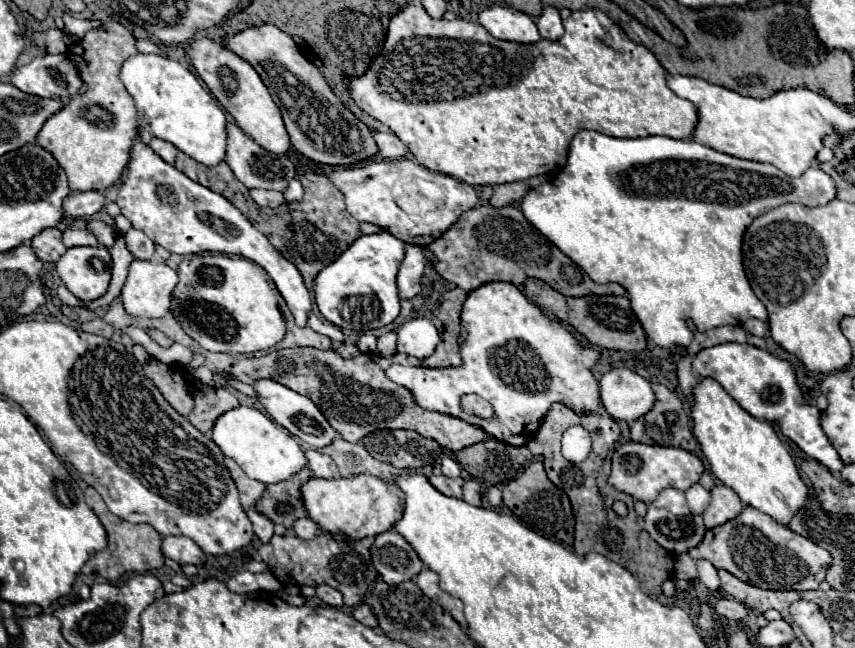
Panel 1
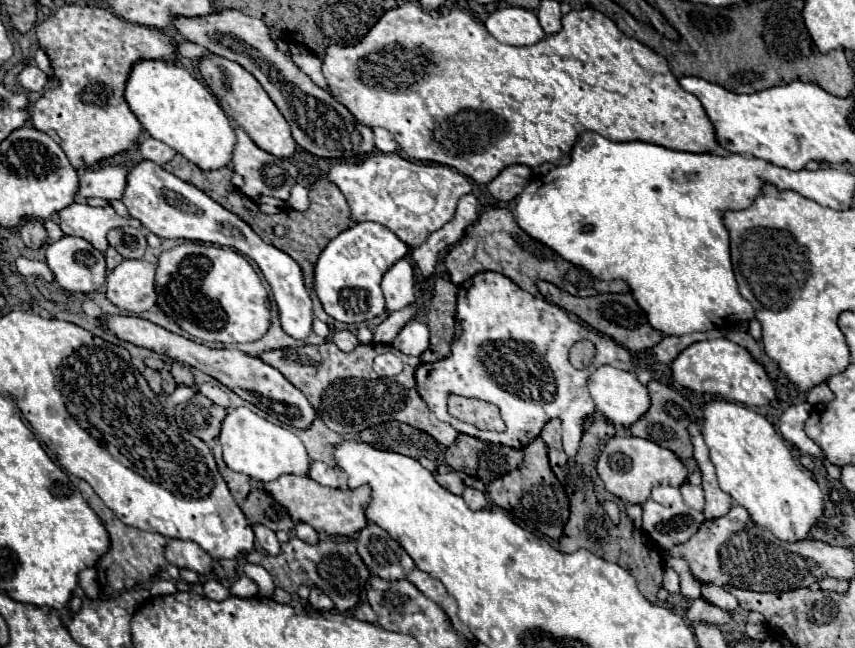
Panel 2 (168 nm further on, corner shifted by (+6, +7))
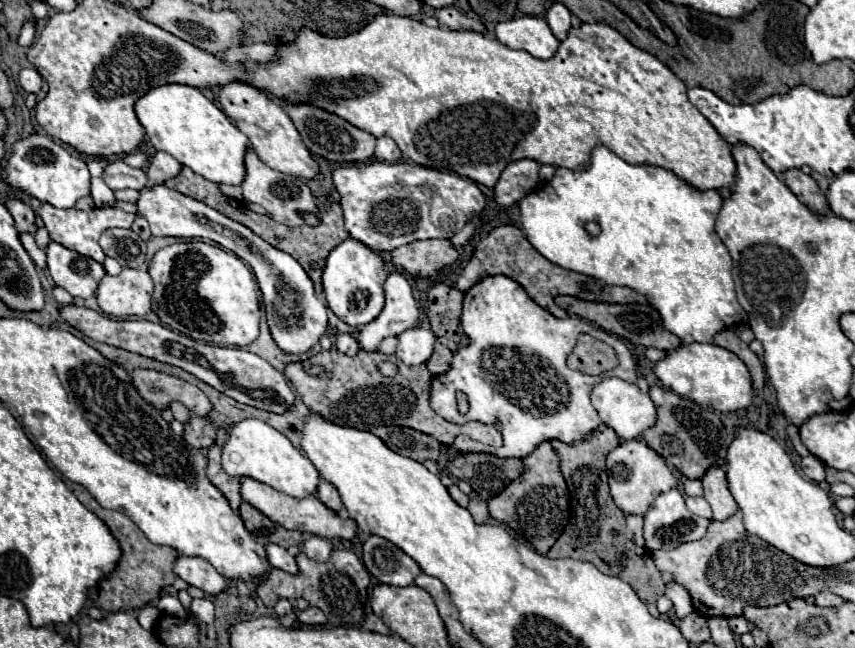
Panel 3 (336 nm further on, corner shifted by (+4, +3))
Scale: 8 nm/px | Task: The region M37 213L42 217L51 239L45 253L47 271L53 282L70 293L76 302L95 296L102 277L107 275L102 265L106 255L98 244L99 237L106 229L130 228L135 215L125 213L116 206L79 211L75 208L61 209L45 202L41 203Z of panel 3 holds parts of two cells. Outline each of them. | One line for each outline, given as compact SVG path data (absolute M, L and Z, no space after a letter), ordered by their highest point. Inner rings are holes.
M42 202L40 209L37 210L38 216L42 217L46 230L50 235L51 242L59 243L62 247L76 251L84 257L91 257L98 263L106 260L106 255L98 244L99 237L106 229L111 228L130 228L134 222L135 215L125 213L116 206L93 208L89 211L79 211L75 208L61 209Z
M50 242L45 250L47 271L57 287L62 287L76 302L93 297L106 270L91 257Z

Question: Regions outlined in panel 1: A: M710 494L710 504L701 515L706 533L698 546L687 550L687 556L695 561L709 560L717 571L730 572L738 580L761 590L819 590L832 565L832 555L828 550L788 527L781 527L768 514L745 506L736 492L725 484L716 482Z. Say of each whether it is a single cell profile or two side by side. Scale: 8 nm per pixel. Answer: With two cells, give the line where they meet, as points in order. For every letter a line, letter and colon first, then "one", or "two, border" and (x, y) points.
A: two, border (745, 506), (731, 519), (706, 529)

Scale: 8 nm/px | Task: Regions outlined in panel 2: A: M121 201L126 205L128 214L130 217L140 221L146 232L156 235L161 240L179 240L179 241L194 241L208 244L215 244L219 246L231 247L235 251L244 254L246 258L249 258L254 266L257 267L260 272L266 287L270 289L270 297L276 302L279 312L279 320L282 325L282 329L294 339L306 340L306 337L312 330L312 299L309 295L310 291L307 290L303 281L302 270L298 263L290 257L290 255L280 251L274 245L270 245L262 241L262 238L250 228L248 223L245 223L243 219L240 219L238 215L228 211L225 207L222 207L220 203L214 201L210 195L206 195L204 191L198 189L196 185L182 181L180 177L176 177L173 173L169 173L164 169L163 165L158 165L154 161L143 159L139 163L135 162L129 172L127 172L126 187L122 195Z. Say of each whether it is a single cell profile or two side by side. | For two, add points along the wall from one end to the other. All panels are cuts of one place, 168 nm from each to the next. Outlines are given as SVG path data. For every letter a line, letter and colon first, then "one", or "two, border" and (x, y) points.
A: one

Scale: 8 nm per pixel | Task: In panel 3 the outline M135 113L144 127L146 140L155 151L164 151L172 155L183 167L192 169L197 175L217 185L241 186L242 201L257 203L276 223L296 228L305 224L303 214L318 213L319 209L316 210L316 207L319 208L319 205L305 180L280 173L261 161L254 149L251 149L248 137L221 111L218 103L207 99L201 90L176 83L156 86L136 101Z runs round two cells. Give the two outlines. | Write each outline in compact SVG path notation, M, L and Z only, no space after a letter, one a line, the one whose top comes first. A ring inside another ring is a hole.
M176 83L156 86L136 101L135 113L155 151L172 155L183 167L217 185L241 186L244 182L249 139L201 90Z
M251 147L245 154L245 169L245 178L241 185L242 201L257 203L263 207L271 220L296 228L305 224L303 214L318 213L319 209L316 210L316 207L319 208L319 205L305 180L268 167Z

